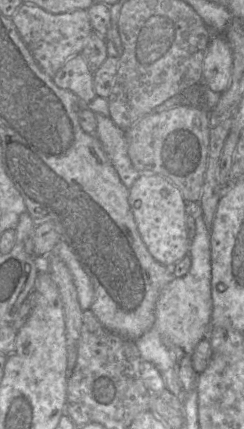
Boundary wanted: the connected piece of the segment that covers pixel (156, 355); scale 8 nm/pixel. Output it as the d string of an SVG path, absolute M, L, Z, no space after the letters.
M186 202L186 213L195 219L195 235L190 243L191 266L183 277L173 277L159 293L155 304L155 321L152 327L135 340L142 361L152 363L160 372L165 388L182 403L197 388L198 374L192 366L196 345L208 338L211 328L211 248L210 228L205 224L198 202Z

